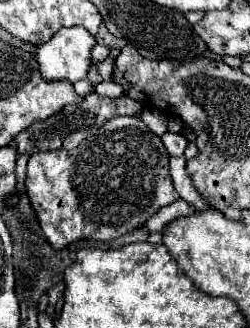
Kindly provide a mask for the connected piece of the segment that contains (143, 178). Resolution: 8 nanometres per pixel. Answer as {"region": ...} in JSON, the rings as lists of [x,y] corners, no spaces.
{"region":[[[113,117],[97,135],[81,141],[77,149],[57,153],[37,153],[29,159],[25,179],[29,201],[37,213],[39,225],[53,249],[63,249],[79,239],[111,241],[141,227],[163,205],[179,199],[169,175],[169,155],[161,139],[141,121],[141,117]]]}

